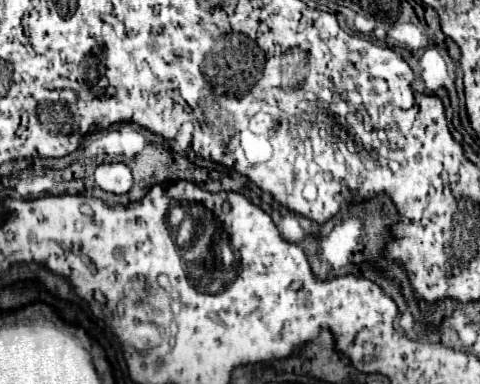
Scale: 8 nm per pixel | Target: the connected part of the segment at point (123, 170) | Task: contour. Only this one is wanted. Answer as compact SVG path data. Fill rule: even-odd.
M100 163L94 171L94 179L98 187L104 191L112 191L116 195L130 191L132 187L132 171L128 163Z

